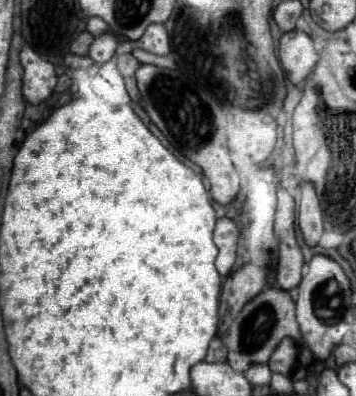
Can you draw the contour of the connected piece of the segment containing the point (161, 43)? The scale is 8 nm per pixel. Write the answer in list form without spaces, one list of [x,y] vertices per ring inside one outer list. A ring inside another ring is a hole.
[[[152,24],[148,26],[148,30],[142,34],[140,42],[128,42],[124,40],[120,46],[118,46],[118,52],[132,52],[134,48],[142,48],[142,50],[148,50],[152,54],[160,54],[160,56],[166,56],[170,52],[170,38],[168,38],[168,32],[162,24]]]

